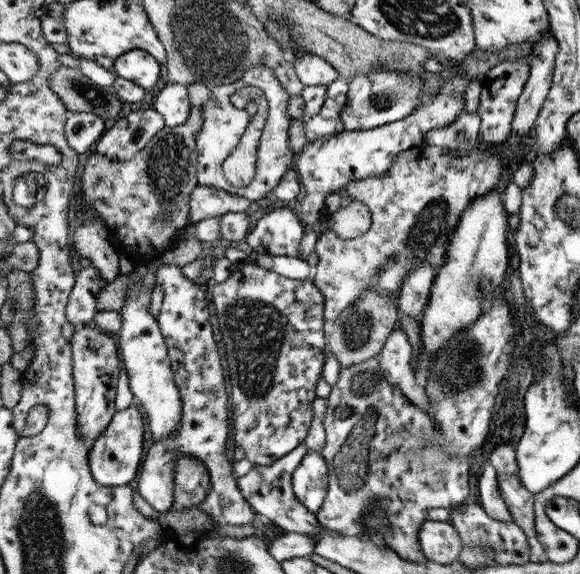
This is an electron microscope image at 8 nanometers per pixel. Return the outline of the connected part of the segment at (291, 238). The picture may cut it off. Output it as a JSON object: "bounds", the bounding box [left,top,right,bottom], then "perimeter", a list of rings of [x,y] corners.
{"bounds":[245,207,307,259],"perimeter":[[[287,207],[268,209],[255,222],[245,238],[253,252],[303,259],[299,255],[299,244],[307,229],[296,211]]]}

